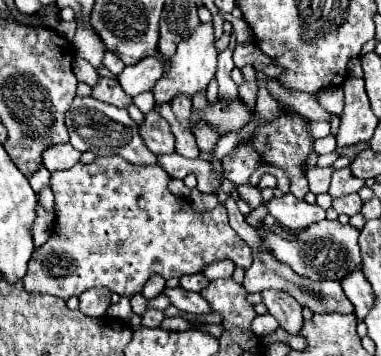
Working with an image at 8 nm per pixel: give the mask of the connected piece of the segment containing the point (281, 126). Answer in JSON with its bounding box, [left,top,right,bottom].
[252,109,314,199]

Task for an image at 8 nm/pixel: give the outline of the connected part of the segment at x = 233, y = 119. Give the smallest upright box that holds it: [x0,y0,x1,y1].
[202,101,252,135]

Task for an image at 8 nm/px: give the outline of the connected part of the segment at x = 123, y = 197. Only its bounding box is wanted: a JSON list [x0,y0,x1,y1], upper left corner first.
[24,157,252,299]

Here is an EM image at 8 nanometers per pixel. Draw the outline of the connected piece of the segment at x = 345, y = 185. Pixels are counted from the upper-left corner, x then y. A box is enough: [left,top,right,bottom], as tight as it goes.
[330,167,364,197]

